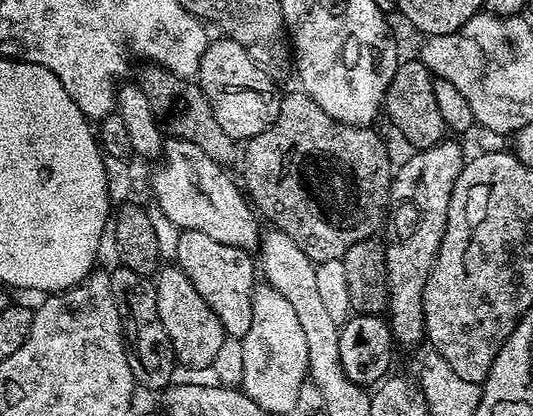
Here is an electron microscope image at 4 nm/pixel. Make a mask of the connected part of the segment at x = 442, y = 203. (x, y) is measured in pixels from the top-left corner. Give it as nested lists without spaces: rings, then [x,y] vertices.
[[[444,140],[433,144],[428,150],[415,150],[412,158],[403,167],[394,171],[391,180],[391,205],[385,223],[385,260],[387,261],[387,279],[389,280],[389,325],[391,337],[400,347],[415,346],[425,338],[425,284],[429,280],[429,272],[439,255],[441,240],[445,236],[447,217],[449,216],[449,200],[453,196],[453,188],[457,176],[461,176],[465,165],[463,150],[455,142]]]

